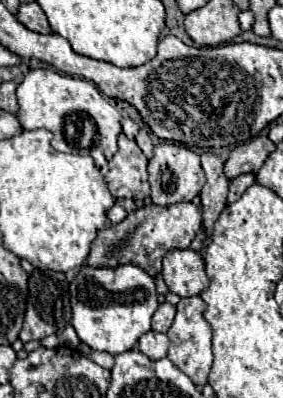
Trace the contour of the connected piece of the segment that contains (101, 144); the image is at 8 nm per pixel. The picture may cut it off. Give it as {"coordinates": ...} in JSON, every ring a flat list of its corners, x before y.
{"coordinates":[[29,70,17,86,19,124,25,130,45,128,53,134,51,146,59,152,89,154,95,164,105,166,117,152,117,136,121,132,121,114,97,90,97,86,79,76,59,74,55,70]]}

